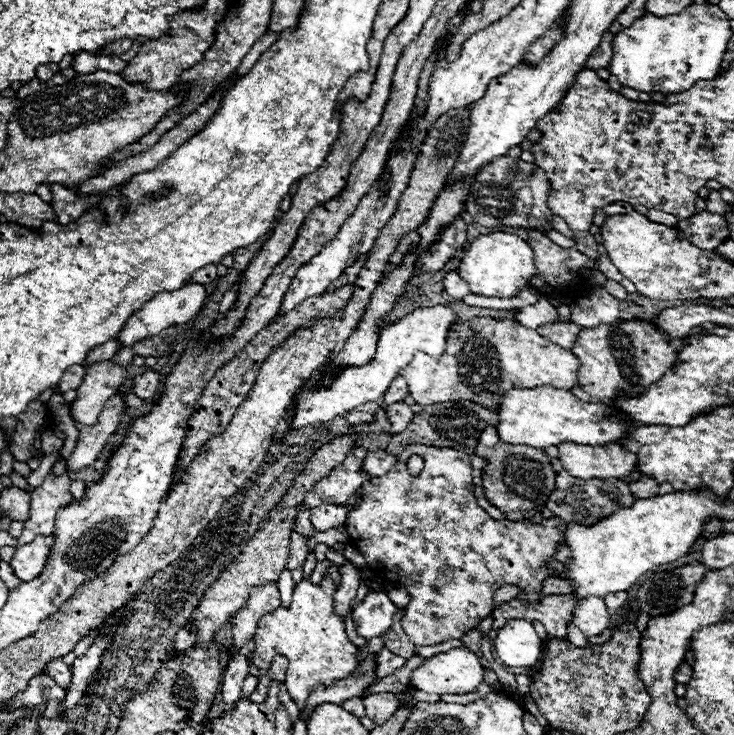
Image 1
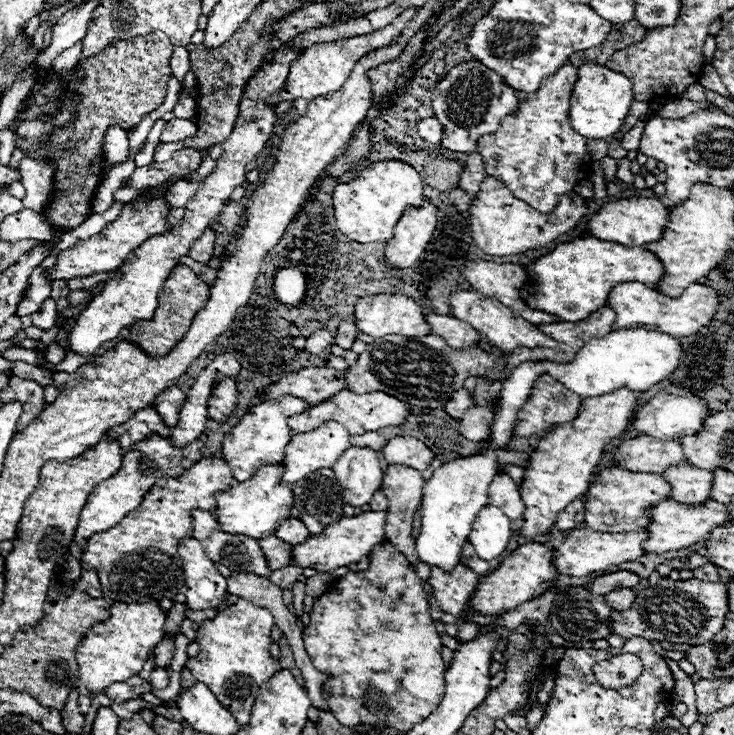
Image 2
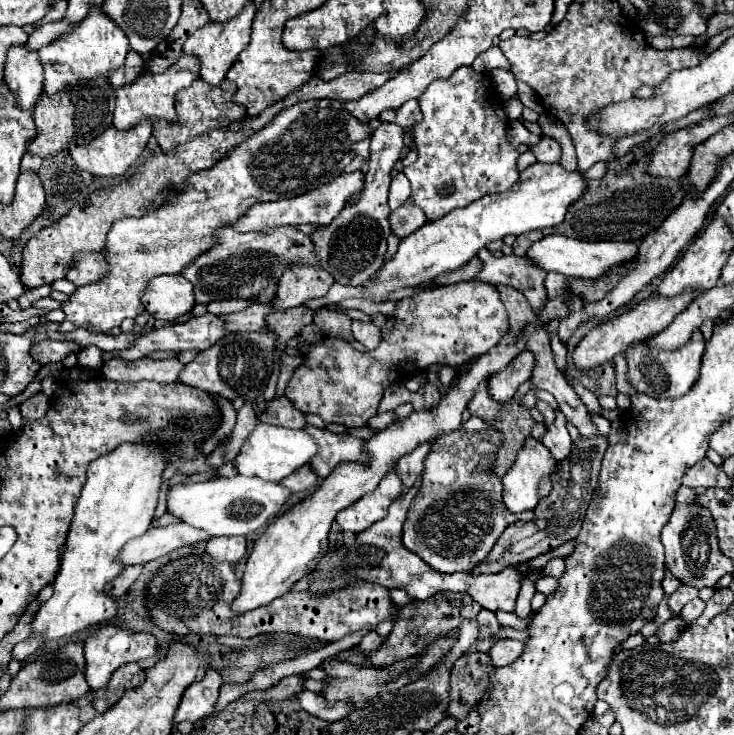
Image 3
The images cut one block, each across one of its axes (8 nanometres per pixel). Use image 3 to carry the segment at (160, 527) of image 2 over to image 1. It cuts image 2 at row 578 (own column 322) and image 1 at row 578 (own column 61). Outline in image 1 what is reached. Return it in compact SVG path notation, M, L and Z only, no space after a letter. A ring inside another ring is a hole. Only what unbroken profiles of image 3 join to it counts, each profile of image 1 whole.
M324 576L320 586L310 584L310 580L302 580L294 586L290 606L266 614L258 622L258 630L254 634L256 648L252 652L252 662L256 668L268 670L272 658L278 654L290 660L284 684L300 710L306 708L306 700L316 686L330 686L344 680L360 666L360 660L356 658L358 648L348 640L344 620L334 612L334 592L336 584L328 576Z

